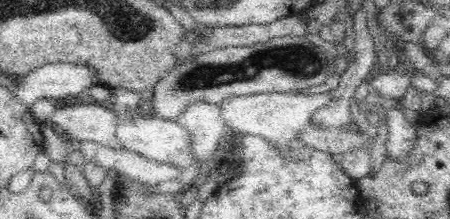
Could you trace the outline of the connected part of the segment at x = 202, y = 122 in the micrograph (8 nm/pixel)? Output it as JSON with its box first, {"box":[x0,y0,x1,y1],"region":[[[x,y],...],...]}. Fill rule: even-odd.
{"box":[178,101,227,179],"region":[[[192,101],[178,117],[178,124],[190,135],[192,161],[202,162],[202,171],[198,174],[198,179],[201,179],[205,172],[220,163],[225,146],[223,138],[227,124],[221,117],[220,105]]]}

